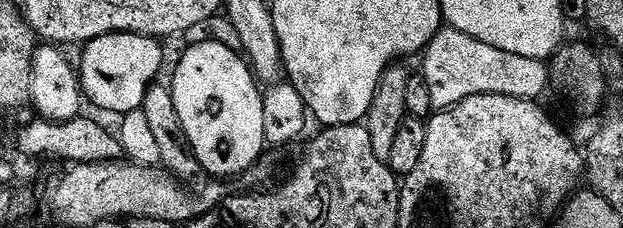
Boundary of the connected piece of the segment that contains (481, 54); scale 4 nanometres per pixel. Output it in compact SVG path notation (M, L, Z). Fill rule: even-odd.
M441 28L430 40L428 49L423 51L424 67L422 73L426 84L430 84L430 100L433 111L449 110L470 96L497 94L511 98L529 100L543 99L544 93L550 90L550 66L545 60L530 60L530 56L514 56L514 52L502 52L502 48L494 48L491 44L482 44L482 40L474 40L474 36L466 36L466 32L458 32L451 28Z

